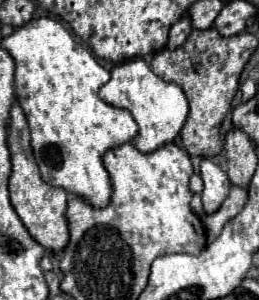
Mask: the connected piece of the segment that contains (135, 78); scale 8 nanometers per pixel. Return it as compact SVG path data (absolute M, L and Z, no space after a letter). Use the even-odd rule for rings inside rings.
M98 58L100 65L110 71L110 81L106 85L100 87L98 95L102 101L114 105L114 107L126 107L134 121L138 123L138 133L134 137L134 145L138 151L142 153L150 153L158 147L162 147L164 143L174 141L180 135L182 125L186 123L188 117L188 101L184 91L176 85L176 83L166 83L164 79L160 79L148 65L144 59L130 59L124 63L113 63Z

